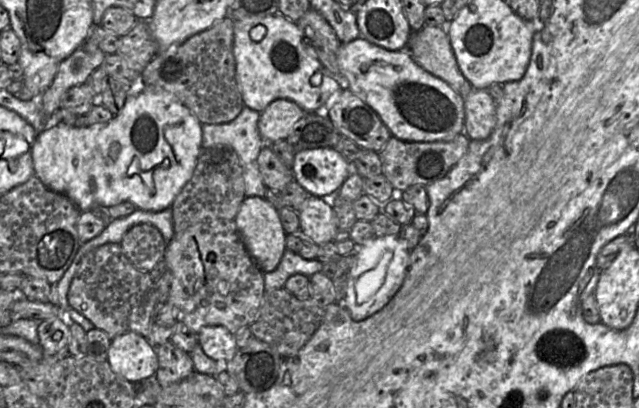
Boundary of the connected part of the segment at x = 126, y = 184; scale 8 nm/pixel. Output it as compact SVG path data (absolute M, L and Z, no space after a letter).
M144 90L136 96L128 96L122 112L114 117L113 121L101 129L78 128L67 126L54 126L38 133L33 145L34 175L50 190L67 196L80 210L93 211L97 207L112 207L122 202L131 202L138 209L145 211L162 211L170 208L177 195L192 178L198 159L203 151L202 148L202 125L196 116L183 105L174 95L158 91Z

